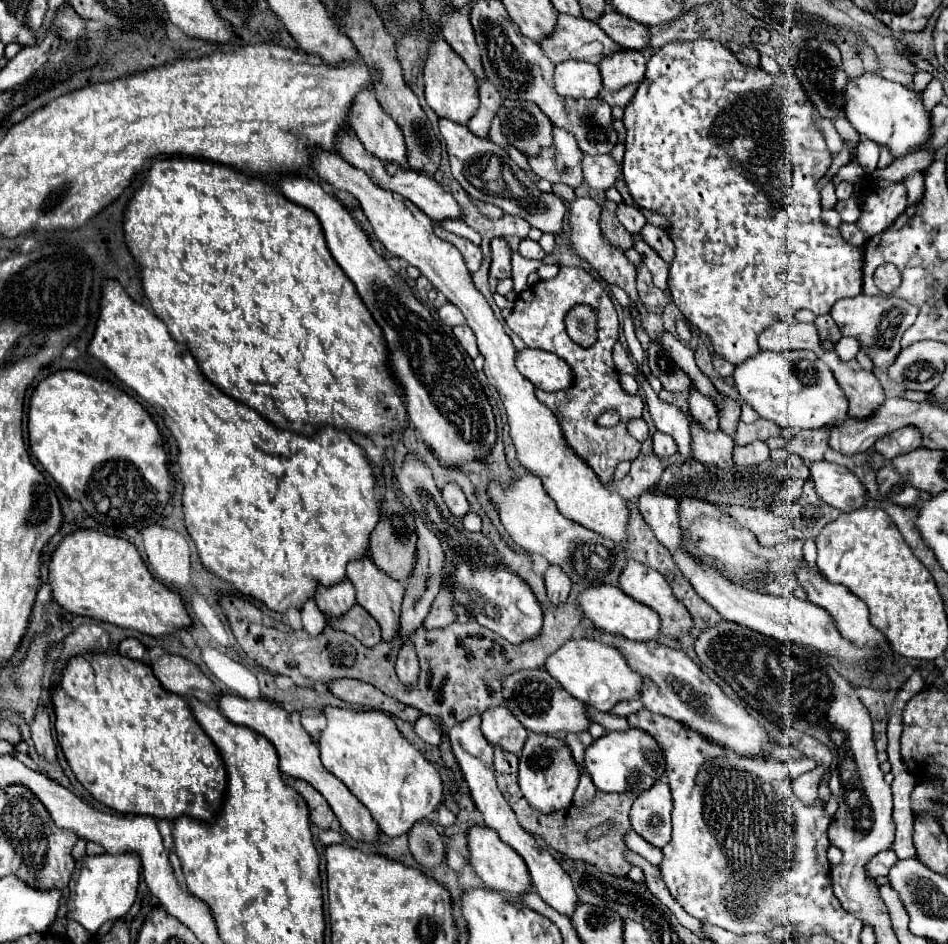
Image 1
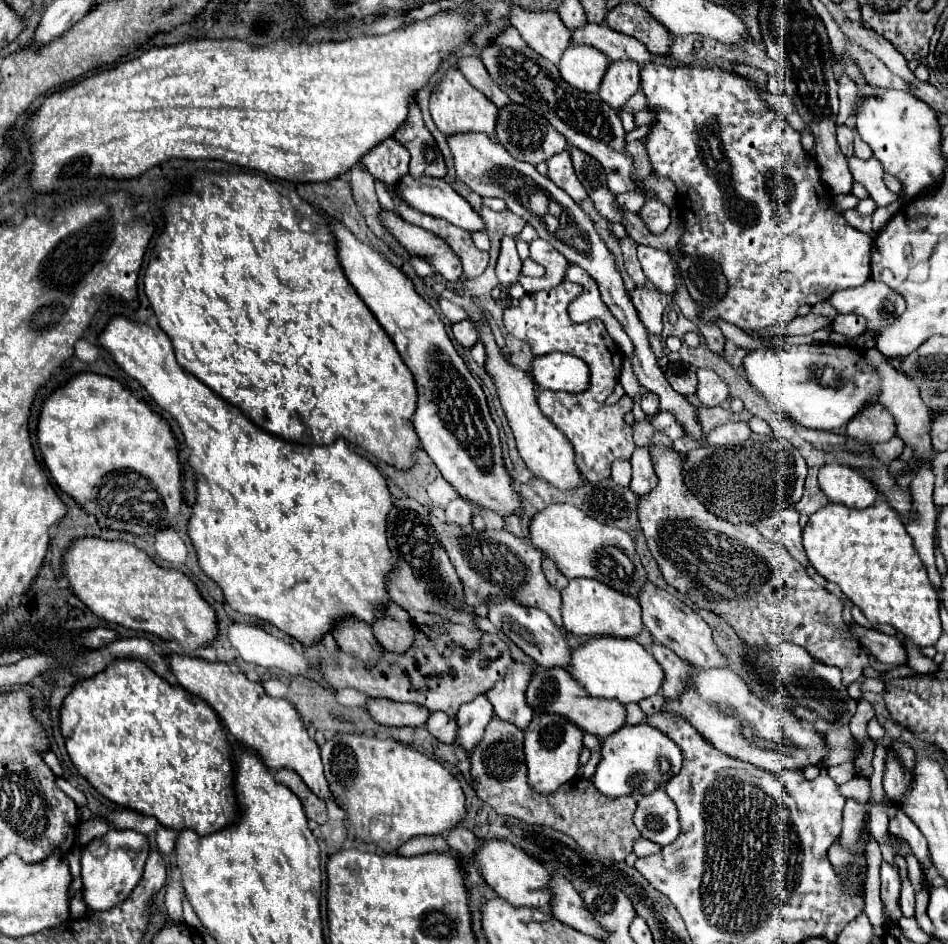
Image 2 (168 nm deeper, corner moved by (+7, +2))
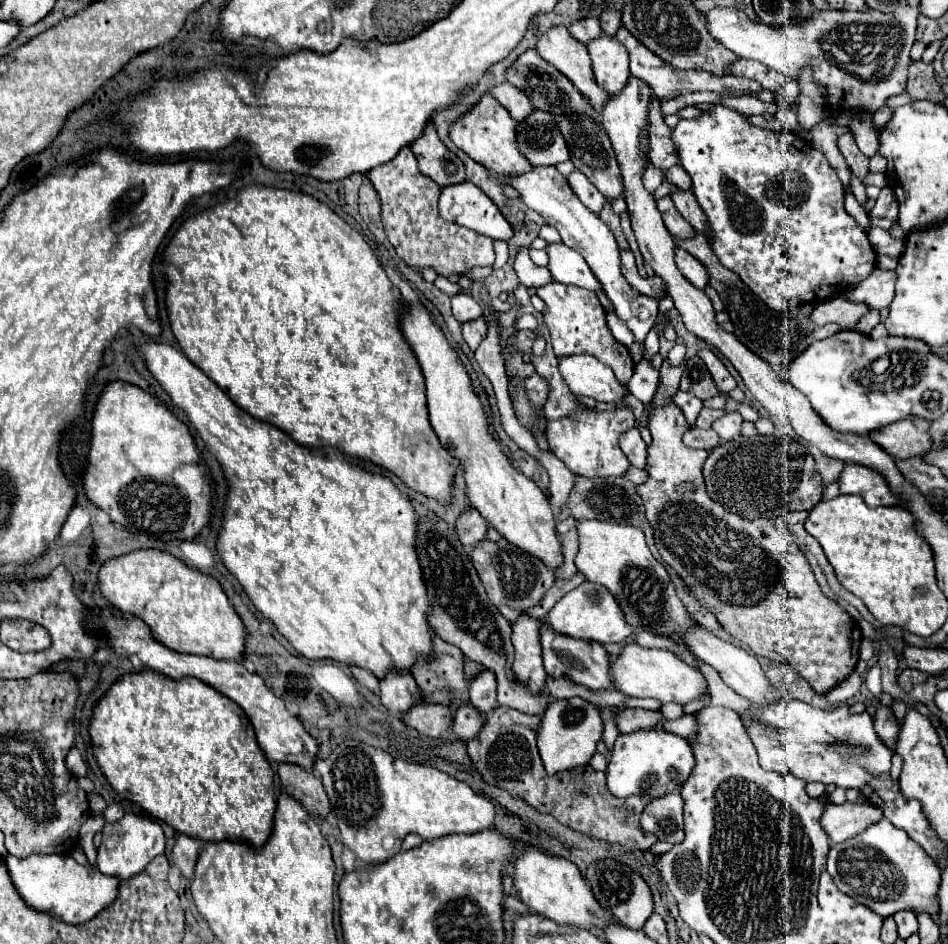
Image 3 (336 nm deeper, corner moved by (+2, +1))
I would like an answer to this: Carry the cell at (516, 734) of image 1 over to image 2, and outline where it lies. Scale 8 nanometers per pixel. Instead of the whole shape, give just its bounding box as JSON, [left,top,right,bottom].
[486,662,532,730]

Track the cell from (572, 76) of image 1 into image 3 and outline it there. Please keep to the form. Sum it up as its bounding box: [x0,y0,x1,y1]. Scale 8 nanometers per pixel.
[587,35,629,95]

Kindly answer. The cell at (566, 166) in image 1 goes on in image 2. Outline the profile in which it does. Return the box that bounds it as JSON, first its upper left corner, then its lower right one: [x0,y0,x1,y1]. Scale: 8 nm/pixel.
[546,150,588,202]

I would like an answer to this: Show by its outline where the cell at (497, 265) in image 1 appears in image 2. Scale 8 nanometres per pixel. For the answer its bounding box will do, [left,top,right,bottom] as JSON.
[496,236,522,286]

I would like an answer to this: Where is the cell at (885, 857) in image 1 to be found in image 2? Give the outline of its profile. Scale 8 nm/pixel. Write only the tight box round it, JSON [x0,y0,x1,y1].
[880,860,900,918]

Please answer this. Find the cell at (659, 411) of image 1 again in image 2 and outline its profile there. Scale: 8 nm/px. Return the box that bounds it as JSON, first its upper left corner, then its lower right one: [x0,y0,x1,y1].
[640,394,658,416]

